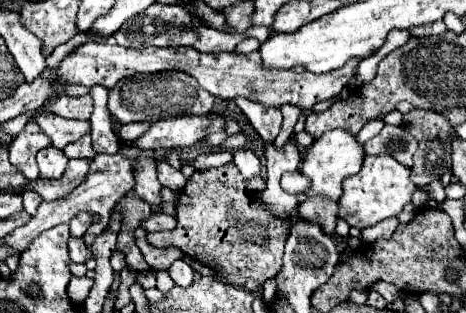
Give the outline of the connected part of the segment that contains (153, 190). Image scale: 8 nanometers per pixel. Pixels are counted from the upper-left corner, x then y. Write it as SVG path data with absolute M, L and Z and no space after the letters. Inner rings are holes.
M123 148L121 150L125 156L133 156L137 158L137 166L135 166L135 194L139 198L143 198L145 202L149 202L151 206L161 206L161 182L157 180L157 170L155 170L155 162L151 158L151 150L133 150L133 148Z

